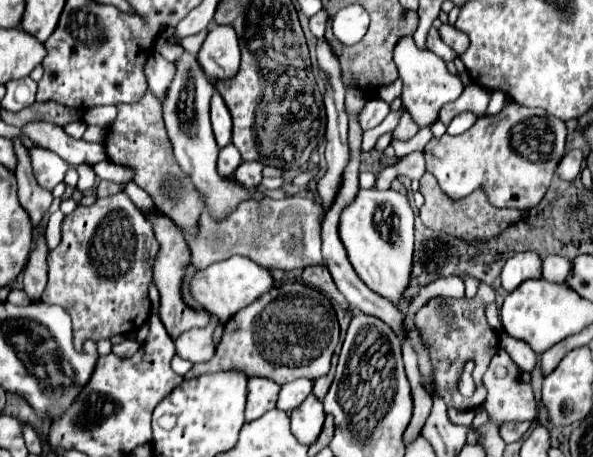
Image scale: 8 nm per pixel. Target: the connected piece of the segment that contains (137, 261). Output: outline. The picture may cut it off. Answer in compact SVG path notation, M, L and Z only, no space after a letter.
M116 193L106 199L98 199L90 207L78 205L70 215L66 215L62 225L62 241L48 257L48 285L41 301L58 303L72 317L74 347L82 353L82 343L86 339L100 341L114 335L126 335L136 331L150 317L150 297L148 287L152 283L152 263L158 251L158 243L152 233L152 225L146 221L144 213L124 195Z

